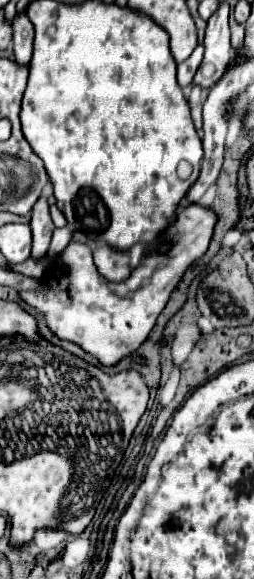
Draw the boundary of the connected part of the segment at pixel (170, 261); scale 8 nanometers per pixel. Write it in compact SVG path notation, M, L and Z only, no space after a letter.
M198 204L184 206L184 210L178 210L176 220L158 238L158 244L168 244L170 248L166 252L146 252L142 262L122 282L108 282L96 270L88 244L70 242L58 256L58 270L54 262L42 280L42 284L48 286L48 292L36 288L18 292L18 296L24 304L44 316L44 322L54 336L78 344L102 366L116 366L122 358L138 350L138 346L148 338L158 314L164 310L186 268L208 250L214 224L216 216L212 210Z

